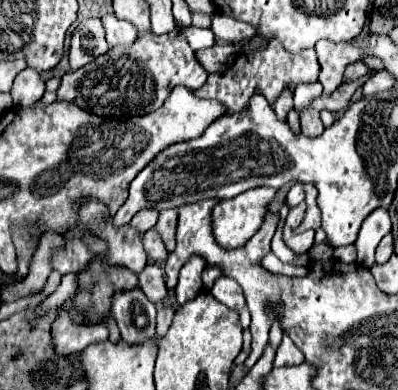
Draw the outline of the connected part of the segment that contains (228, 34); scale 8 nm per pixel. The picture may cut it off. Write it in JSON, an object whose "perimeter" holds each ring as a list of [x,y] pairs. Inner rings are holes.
{"perimeter":[[[213,16],[213,34],[217,40],[227,40],[227,42],[241,42],[245,38],[253,38],[257,32],[251,24],[239,22],[239,20],[223,20],[221,16]]]}

